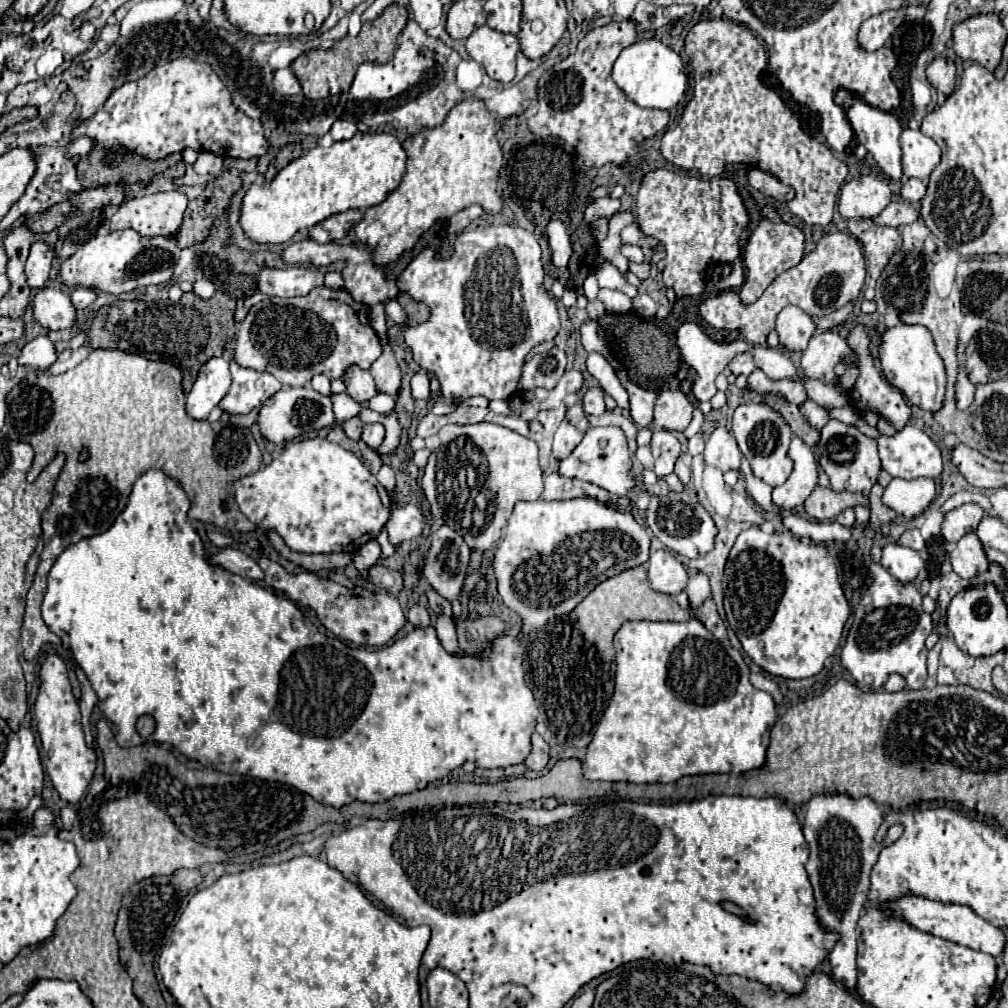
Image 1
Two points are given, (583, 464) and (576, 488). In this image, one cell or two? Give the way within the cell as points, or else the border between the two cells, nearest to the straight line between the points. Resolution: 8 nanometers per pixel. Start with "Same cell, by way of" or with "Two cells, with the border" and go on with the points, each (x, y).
Two cells, with the border (557, 470), (562, 476), (576, 477), (578, 480), (590, 482), (590, 484), (600, 486), (600, 488), (607, 490), (610, 494), (618, 495), (619, 497)

